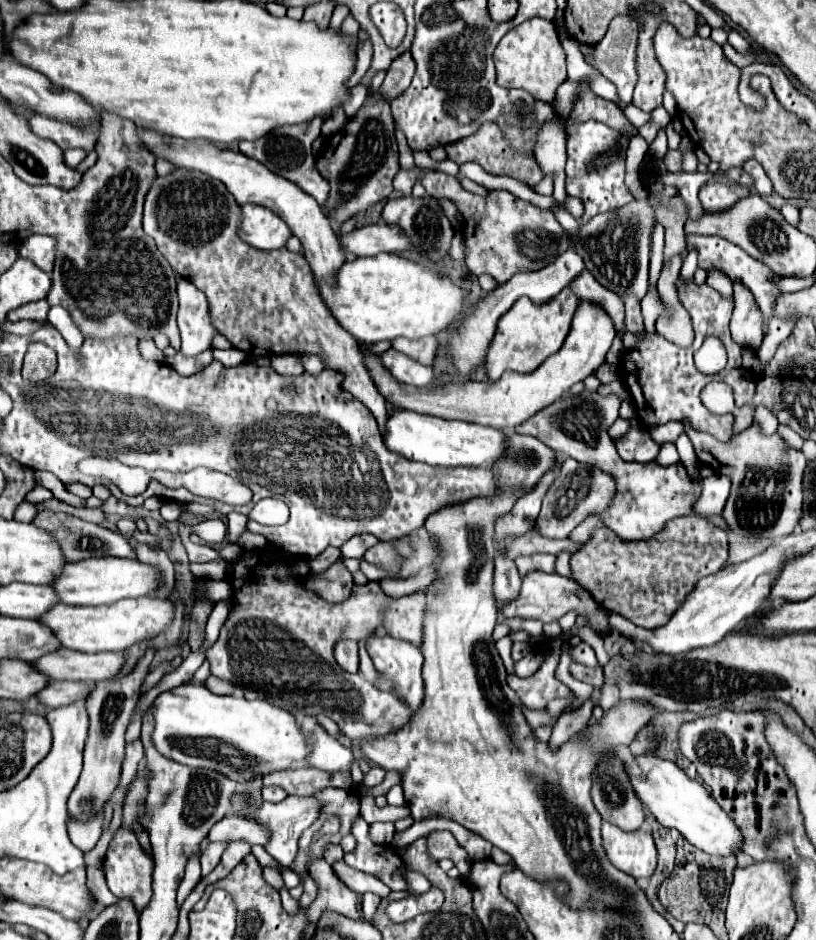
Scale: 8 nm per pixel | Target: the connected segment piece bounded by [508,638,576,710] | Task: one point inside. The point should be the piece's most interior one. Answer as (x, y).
(536, 691)

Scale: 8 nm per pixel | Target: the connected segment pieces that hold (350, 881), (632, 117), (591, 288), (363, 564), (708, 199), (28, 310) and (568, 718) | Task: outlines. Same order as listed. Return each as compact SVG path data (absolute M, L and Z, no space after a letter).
M344 860L342 862L336 862L334 866L334 872L338 874L338 878L352 890L356 890L358 894L366 894L366 892L372 892L372 894L378 894L378 896L388 896L390 894L390 888L386 888L386 884L382 884L378 878L370 876L370 874L362 874L354 868L350 868Z
M628 104L626 106L626 116L628 116L628 120L636 126L636 128L640 128L640 126L644 126L646 122L650 122L652 118L650 118L650 114L646 114L646 112L642 112L642 110L638 110L636 106L632 106L632 104Z
M584 270L582 278L576 278L574 284L570 284L570 288L574 290L574 294L578 294L578 298L588 300L588 302L600 306L602 310L606 310L606 314L610 314L614 326L622 328L624 304L622 304L620 296L610 292L610 290L606 290L602 284L598 284L596 278L588 270Z
M360 560L360 570L366 574L366 578L368 580L380 580L380 578L390 578L384 570L380 570L378 566L372 566L372 564L368 564L366 560Z
M708 182L706 186L700 188L700 202L704 206L706 212L724 212L730 210L730 206L734 206L738 200L748 196L748 188L746 186L726 186L726 184L718 184L718 182Z
M46 299L31 302L9 311L6 319L10 322L17 322L24 319L45 322L50 307Z
M584 702L578 710L570 712L570 714L562 714L552 730L552 738L550 742L554 746L558 744L564 744L566 740L570 740L574 734L578 734L580 726L586 726L590 722L590 716L592 716L592 702Z

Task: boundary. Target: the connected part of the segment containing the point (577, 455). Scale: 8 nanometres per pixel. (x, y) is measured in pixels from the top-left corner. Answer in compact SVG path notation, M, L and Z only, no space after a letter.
M580 392L578 396L564 396L552 406L546 406L536 416L518 426L520 434L528 434L550 446L554 452L570 456L578 462L588 462L602 472L610 474L616 482L616 494L610 506L602 514L594 514L600 518L610 530L618 532L622 540L644 540L652 538L662 526L678 516L690 514L694 500L700 496L700 486L692 484L688 472L682 464L674 466L658 466L658 464L628 464L624 462L612 438L608 436L608 428L618 418L620 400L616 396L600 396L598 392Z

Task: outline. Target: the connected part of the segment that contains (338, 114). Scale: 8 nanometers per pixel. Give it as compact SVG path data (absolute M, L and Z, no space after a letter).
M342 108L334 110L334 114L332 114L330 118L326 118L324 124L322 124L322 136L328 138L328 136L336 134L336 132L342 128L342 124L344 124L346 120L348 120L348 118L346 118L346 114L342 112Z

